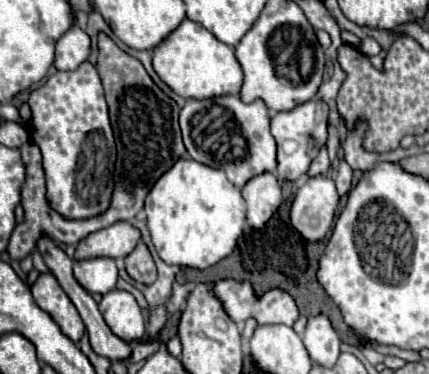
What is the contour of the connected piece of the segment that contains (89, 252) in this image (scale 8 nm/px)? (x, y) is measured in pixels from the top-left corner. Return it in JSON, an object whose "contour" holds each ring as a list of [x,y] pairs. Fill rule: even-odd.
{"contour":[[[117,222],[81,240],[75,250],[75,260],[89,260],[99,256],[125,258],[139,240],[141,240],[141,232],[133,224]]]}

